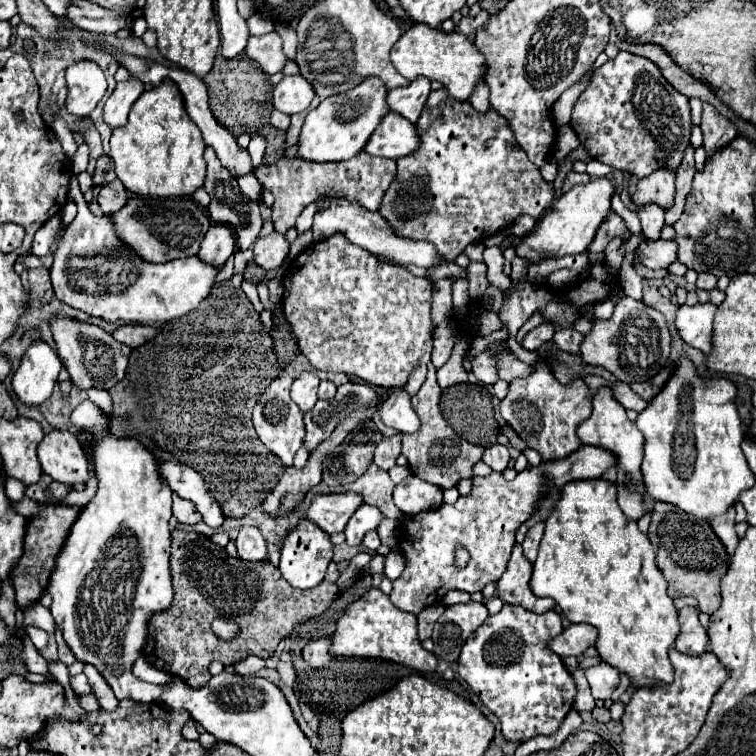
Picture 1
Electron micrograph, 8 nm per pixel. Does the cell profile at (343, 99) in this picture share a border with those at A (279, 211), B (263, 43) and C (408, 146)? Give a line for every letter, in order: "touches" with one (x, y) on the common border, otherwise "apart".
A: touches (328, 161)
B: apart
C: touches (374, 129)

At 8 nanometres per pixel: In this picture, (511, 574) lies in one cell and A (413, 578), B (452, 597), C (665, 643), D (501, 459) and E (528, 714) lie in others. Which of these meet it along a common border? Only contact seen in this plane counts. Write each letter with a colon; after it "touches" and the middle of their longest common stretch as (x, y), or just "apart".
A: touches (507, 563)
B: apart
C: touches (532, 590)
D: apart
E: touches (526, 608)

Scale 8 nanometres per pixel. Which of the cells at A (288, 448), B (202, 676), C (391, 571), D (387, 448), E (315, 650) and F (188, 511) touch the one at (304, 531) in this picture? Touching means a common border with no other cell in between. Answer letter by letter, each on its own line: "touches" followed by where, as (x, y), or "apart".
A: apart
B: touches (292, 585)
C: apart
D: apart
E: apart
F: apart

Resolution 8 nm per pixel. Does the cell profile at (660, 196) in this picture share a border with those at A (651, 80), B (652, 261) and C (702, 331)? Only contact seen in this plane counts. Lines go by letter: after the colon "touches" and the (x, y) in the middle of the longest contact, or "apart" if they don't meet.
A: touches (657, 169)
B: apart
C: apart

